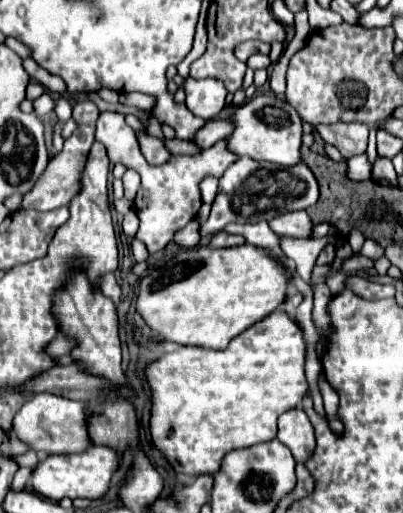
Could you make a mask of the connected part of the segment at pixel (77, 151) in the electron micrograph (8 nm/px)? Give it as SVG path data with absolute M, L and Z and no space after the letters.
M86 99L86 101L78 101L74 105L74 113L72 119L78 123L78 129L65 140L63 149L54 155L46 167L46 171L42 173L42 177L36 181L34 189L30 193L24 195L24 201L20 205L20 209L38 209L38 211L52 211L58 207L68 207L72 197L78 195L80 191L80 177L86 165L86 155L95 141L96 121L98 121L98 107L94 101Z

